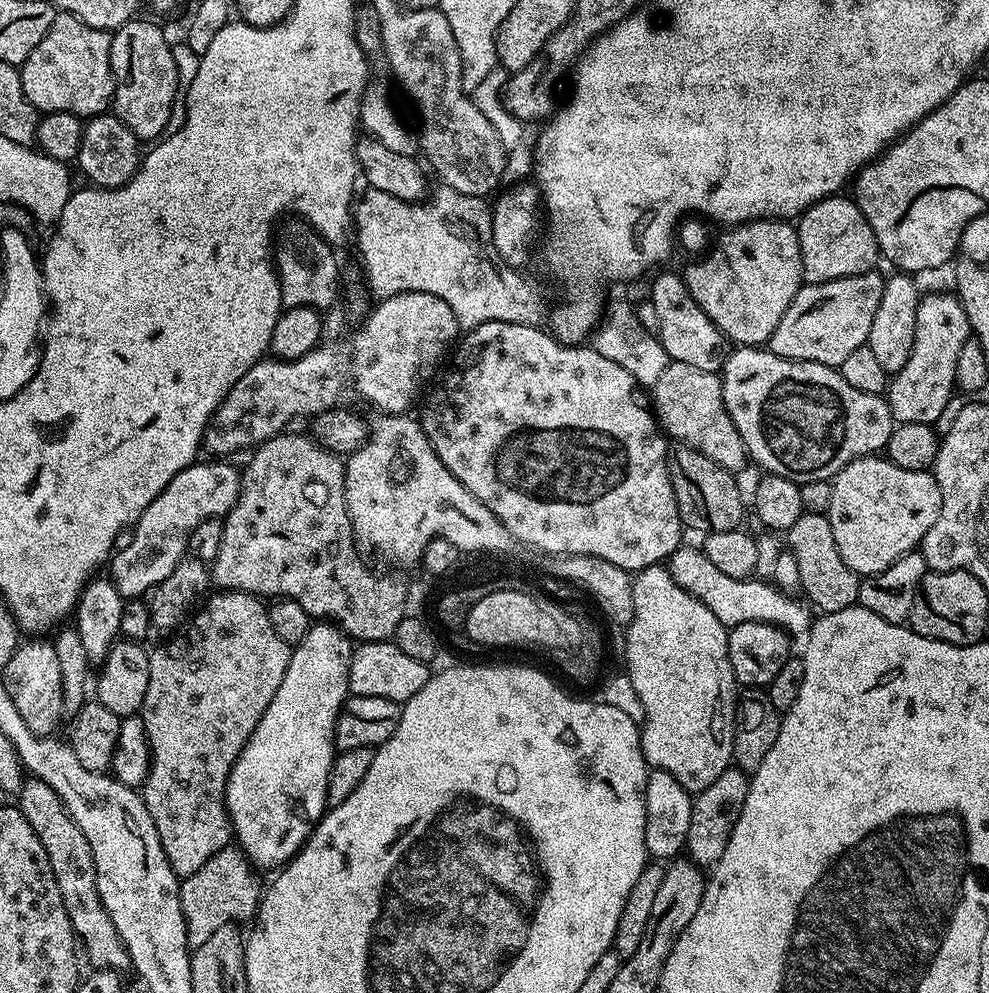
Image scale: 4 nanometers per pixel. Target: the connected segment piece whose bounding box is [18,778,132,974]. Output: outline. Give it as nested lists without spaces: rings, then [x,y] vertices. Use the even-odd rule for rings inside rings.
[[[28,778],[24,781],[23,788],[18,793],[18,807],[20,813],[34,826],[34,834],[38,834],[38,842],[42,842],[42,850],[46,850],[46,858],[50,858],[50,870],[54,870],[54,878],[58,882],[58,890],[62,894],[62,902],[66,906],[66,914],[72,923],[72,931],[76,933],[79,943],[82,945],[82,952],[88,955],[88,960],[96,970],[111,970],[117,974],[127,973],[132,967],[126,946],[120,941],[118,930],[114,930],[114,922],[110,922],[110,914],[100,901],[98,886],[96,885],[96,867],[94,866],[94,854],[90,854],[90,842],[86,842],[86,834],[78,830],[74,818],[66,810],[62,798],[46,786],[46,782],[35,778]]]

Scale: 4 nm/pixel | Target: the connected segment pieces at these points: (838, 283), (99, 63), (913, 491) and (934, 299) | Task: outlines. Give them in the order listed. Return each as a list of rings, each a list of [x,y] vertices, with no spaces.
[[[873,270],[821,284],[804,284],[794,294],[786,314],[782,314],[782,322],[778,322],[778,330],[774,330],[767,347],[787,360],[840,365],[858,346],[868,342],[884,289],[885,277],[878,273]]]
[[[58,14],[54,18],[54,22],[50,26],[50,30],[46,30],[46,34],[42,38],[42,42],[38,42],[38,46],[34,46],[34,50],[26,58],[24,64],[19,65],[18,71],[20,81],[22,82],[22,90],[24,96],[32,105],[41,113],[50,112],[69,112],[81,118],[91,118],[109,111],[112,102],[112,93],[114,91],[114,81],[112,79],[112,63],[110,62],[110,46],[112,45],[112,37],[103,28],[92,28],[86,22],[82,22],[79,18],[71,14]]]
[[[880,454],[860,456],[850,461],[830,483],[832,493],[826,515],[830,530],[834,530],[834,542],[838,542],[838,554],[842,554],[842,562],[862,578],[886,570],[886,566],[902,558],[902,554],[919,549],[926,530],[938,522],[942,510],[942,494],[931,471],[902,470],[902,466]]]
[[[951,291],[921,295],[918,318],[914,322],[914,346],[906,366],[891,377],[886,389],[886,399],[893,421],[909,424],[922,422],[935,425],[936,419],[948,408],[954,393],[954,369],[958,354],[970,338],[966,310]]]

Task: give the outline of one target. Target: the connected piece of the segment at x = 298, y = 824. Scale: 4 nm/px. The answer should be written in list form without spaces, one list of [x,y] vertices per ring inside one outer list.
[[[313,623],[306,638],[302,638],[302,642],[292,648],[286,678],[282,678],[282,686],[278,686],[274,702],[266,706],[266,714],[262,714],[254,734],[230,770],[224,800],[228,803],[228,818],[232,822],[234,840],[257,869],[276,870],[287,864],[304,847],[328,808],[326,790],[334,759],[336,720],[350,695],[348,671],[353,647],[352,637],[335,624]]]

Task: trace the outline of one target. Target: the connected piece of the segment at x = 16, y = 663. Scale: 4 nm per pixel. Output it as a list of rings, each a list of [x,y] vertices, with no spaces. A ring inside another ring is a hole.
[[[28,638],[17,647],[16,653],[6,662],[2,670],[2,682],[14,702],[22,722],[39,736],[53,735],[64,716],[64,694],[62,692],[62,670],[58,666],[55,643],[48,644],[44,638]]]

